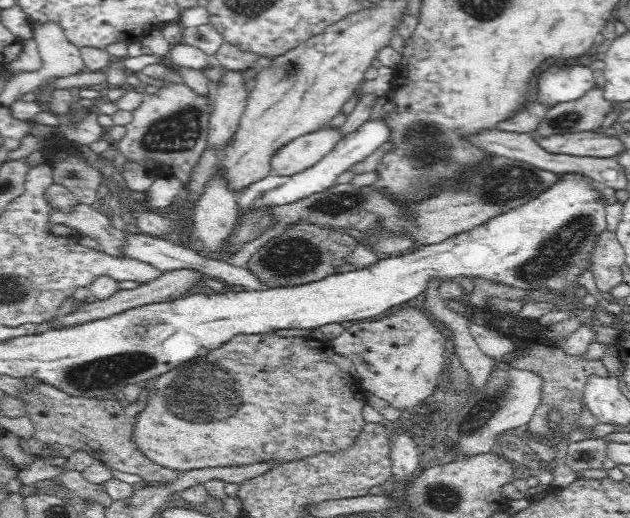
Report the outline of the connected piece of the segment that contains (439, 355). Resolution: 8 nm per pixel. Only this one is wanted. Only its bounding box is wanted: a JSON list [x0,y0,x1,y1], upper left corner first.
[328,307,451,411]

